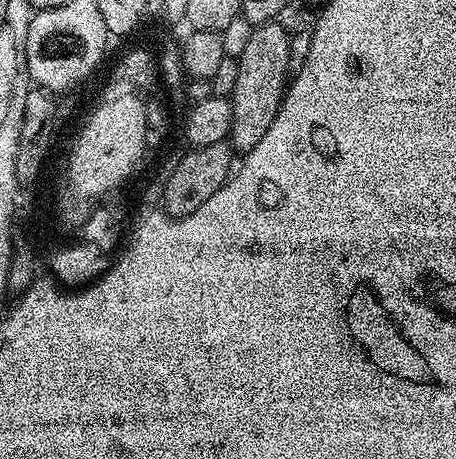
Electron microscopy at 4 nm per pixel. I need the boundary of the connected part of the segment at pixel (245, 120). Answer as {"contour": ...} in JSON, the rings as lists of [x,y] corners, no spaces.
{"contour":[[[281,21],[258,23],[251,33],[251,41],[247,41],[243,53],[236,56],[239,74],[235,76],[235,89],[231,96],[233,120],[228,138],[234,152],[256,151],[257,146],[264,143],[267,129],[273,127],[281,101],[285,97],[287,80],[290,78],[290,34],[290,28],[285,28]]]}

